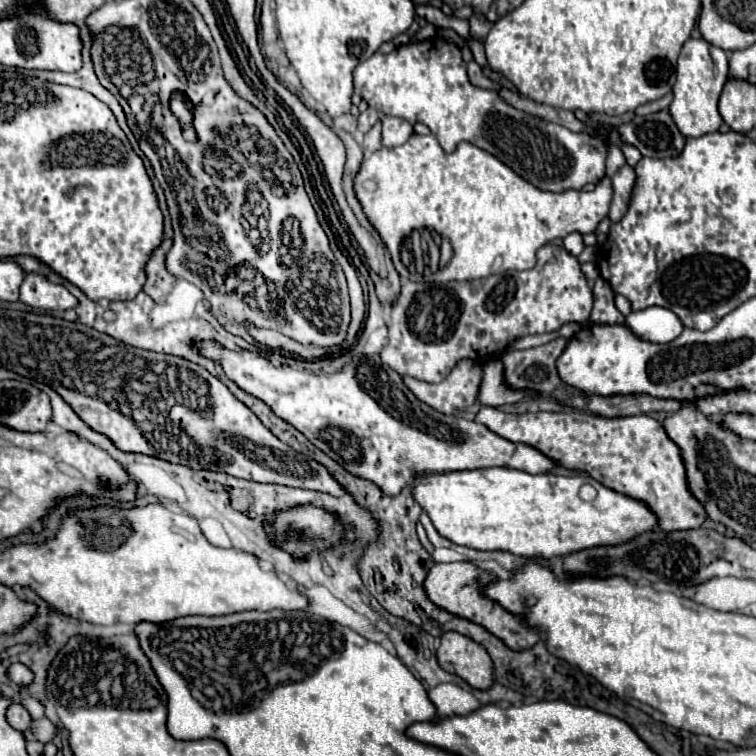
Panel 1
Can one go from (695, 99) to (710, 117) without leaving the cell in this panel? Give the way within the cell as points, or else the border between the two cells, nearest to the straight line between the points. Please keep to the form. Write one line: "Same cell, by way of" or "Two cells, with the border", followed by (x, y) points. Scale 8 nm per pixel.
Same cell, by way of (712, 111)

